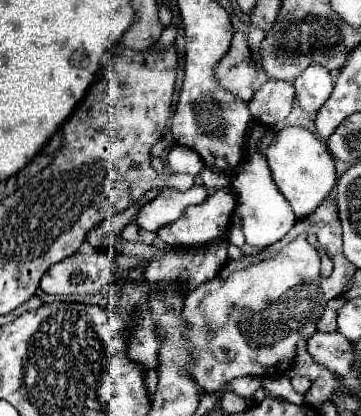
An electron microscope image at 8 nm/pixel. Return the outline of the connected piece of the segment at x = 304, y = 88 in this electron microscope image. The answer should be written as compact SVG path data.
M310 64L296 80L296 100L304 112L316 112L330 96L334 88L332 72L322 64Z

